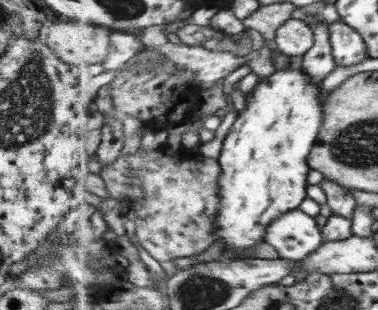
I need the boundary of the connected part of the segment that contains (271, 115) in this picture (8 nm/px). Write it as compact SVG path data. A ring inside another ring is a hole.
M303 58L291 59L285 70L275 71L269 78L261 78L247 97L246 106L238 109L230 132L223 141L218 161L222 168L218 186L222 203L217 213L218 240L225 243L225 251L243 250L266 242L266 232L272 220L299 208L308 197L308 174L312 170L309 155L324 124L322 88L301 70Z

